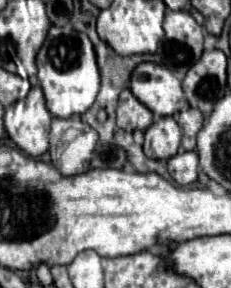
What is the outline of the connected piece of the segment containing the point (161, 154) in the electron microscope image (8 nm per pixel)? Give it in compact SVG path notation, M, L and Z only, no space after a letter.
M172 116L158 118L148 130L146 130L146 140L144 140L144 154L148 158L156 160L168 160L172 158L182 140L182 130L178 122Z

